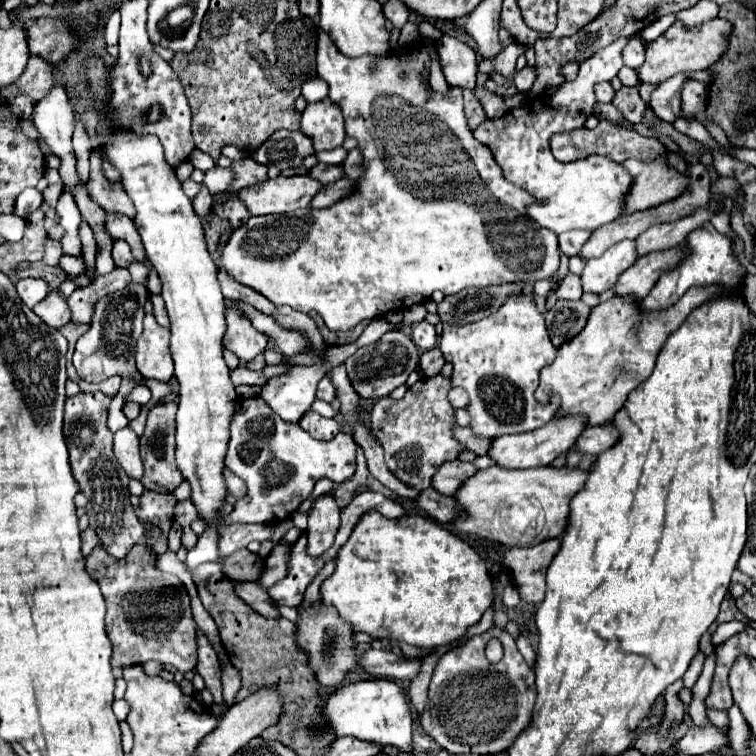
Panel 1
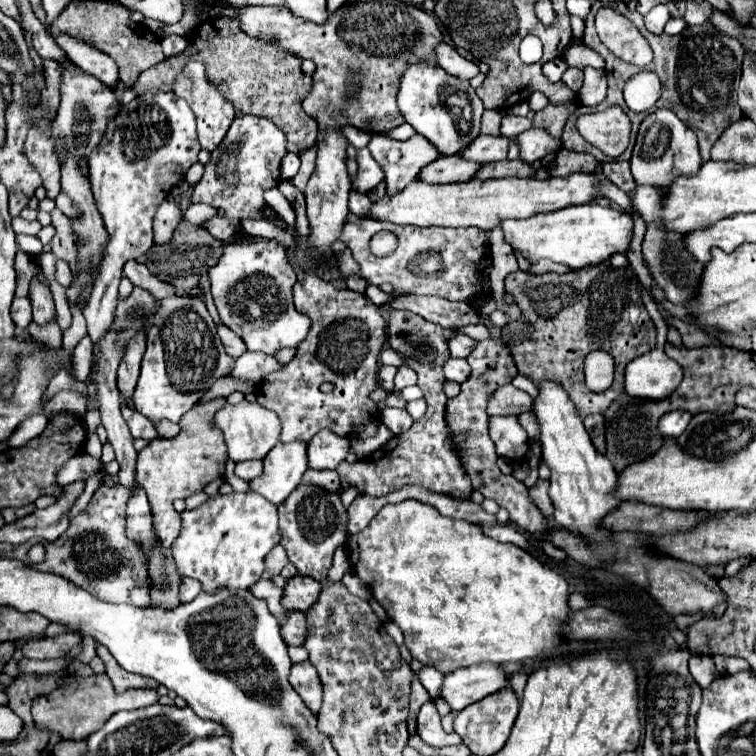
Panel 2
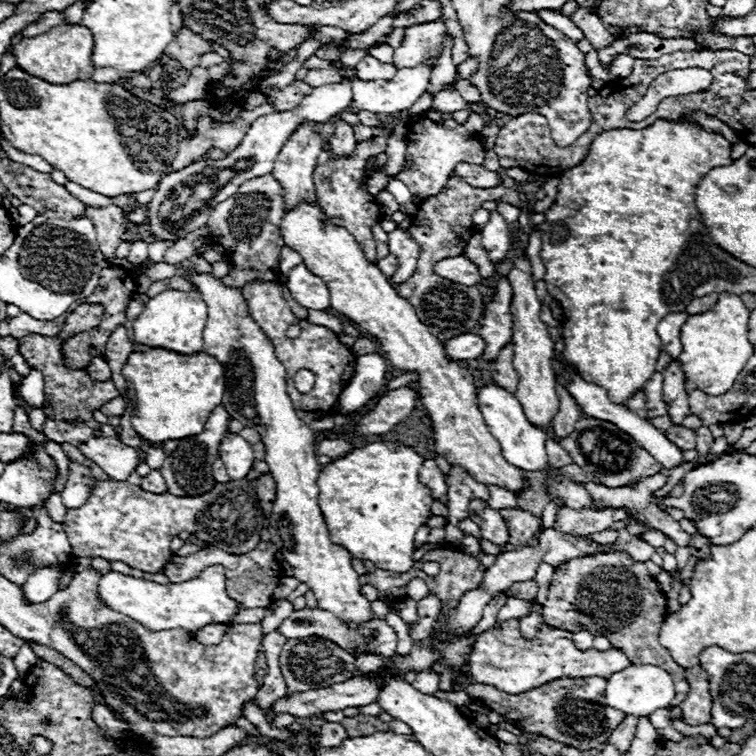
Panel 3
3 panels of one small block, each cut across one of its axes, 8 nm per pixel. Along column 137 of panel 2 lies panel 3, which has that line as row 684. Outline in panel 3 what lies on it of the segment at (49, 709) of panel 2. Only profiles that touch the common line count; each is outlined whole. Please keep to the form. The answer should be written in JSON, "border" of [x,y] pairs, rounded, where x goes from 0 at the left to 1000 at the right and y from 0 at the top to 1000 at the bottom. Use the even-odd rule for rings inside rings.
{"border":[[[929,881],[907,884],[907,899],[913,905],[913,915],[907,926],[899,931],[902,952],[913,960],[926,960],[939,952],[942,942],[942,921],[937,910],[937,892]]]}

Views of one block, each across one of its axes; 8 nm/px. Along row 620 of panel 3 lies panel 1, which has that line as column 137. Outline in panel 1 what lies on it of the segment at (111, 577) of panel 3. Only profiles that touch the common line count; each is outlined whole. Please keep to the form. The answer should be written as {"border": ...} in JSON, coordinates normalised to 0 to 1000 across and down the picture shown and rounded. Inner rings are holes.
{"border":[[[151,172],[143,180],[143,190],[138,193],[138,206],[156,222],[161,230],[161,246],[169,254],[172,265],[180,272],[180,288],[177,296],[183,302],[183,310],[188,312],[193,336],[198,349],[206,354],[212,370],[214,370],[214,394],[220,399],[220,410],[225,418],[225,468],[230,476],[230,497],[238,508],[235,519],[235,550],[233,550],[233,614],[241,630],[254,643],[251,661],[259,669],[263,685],[274,694],[287,689],[287,676],[295,671],[302,653],[294,622],[296,622],[296,606],[302,595],[304,582],[304,558],[310,550],[310,532],[312,519],[310,508],[304,503],[304,487],[296,479],[296,442],[299,442],[299,423],[296,423],[296,392],[291,386],[291,373],[286,368],[288,354],[272,328],[270,315],[270,299],[262,288],[262,283],[254,275],[251,262],[241,254],[241,243],[235,241],[228,222],[222,222],[217,212],[214,190],[206,180],[180,180],[175,175]]]}

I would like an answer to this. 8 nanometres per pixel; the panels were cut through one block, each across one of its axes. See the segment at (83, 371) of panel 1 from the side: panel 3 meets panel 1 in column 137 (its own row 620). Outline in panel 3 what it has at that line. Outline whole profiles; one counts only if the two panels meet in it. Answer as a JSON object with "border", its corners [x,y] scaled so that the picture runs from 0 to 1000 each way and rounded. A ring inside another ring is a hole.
{"border":[[[399,804],[399,807],[389,807],[384,812],[384,817],[378,817],[370,825],[370,836],[386,847],[399,847],[399,844],[410,844],[410,841],[426,841],[431,847],[439,847],[442,852],[447,852],[452,860],[463,862],[463,865],[476,865],[476,862],[497,862],[505,870],[519,870],[524,862],[524,849],[526,841],[524,836],[508,823],[508,820],[487,820],[479,825],[455,825],[450,817],[444,817],[439,810],[426,807],[426,804]]]}

